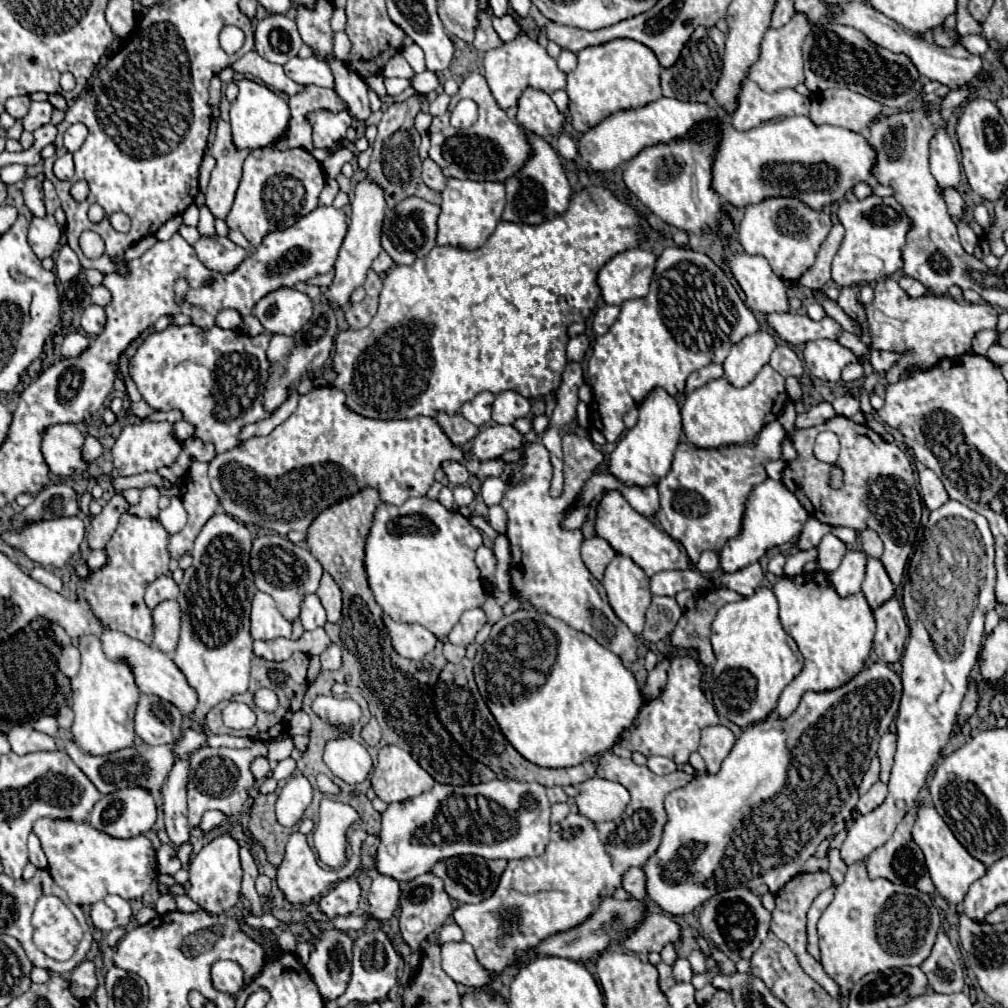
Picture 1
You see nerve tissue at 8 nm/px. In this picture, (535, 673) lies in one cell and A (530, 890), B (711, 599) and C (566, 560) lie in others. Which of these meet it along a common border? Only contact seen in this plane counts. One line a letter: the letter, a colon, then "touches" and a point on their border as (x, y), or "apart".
A: touches (604, 752)
B: apart
C: touches (581, 631)

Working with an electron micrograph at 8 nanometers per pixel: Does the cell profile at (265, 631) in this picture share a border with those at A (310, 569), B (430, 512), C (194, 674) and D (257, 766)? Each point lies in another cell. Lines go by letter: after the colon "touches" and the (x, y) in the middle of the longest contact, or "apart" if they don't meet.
A: touches (275, 605)
B: apart
C: touches (249, 626)
D: apart

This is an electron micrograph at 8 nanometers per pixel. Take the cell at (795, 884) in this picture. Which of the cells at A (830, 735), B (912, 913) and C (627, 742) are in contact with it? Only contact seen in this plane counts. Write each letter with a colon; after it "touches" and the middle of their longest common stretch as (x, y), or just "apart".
A: touches (788, 881)
B: touches (831, 979)
C: apart

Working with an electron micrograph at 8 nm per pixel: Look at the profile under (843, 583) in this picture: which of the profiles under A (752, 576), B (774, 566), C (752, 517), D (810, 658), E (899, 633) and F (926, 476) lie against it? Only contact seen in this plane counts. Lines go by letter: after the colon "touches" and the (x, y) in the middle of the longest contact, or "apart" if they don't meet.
A: apart
B: apart
C: apart
D: touches (838, 593)
E: apart
F: apart

